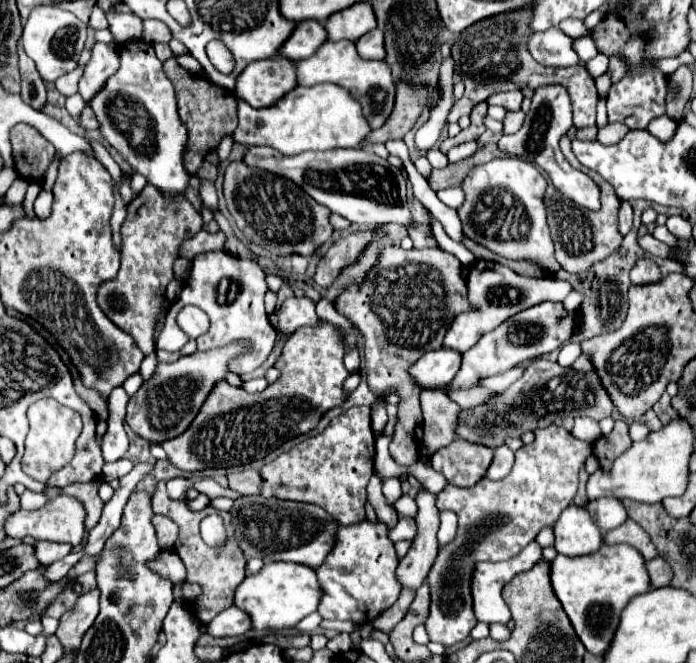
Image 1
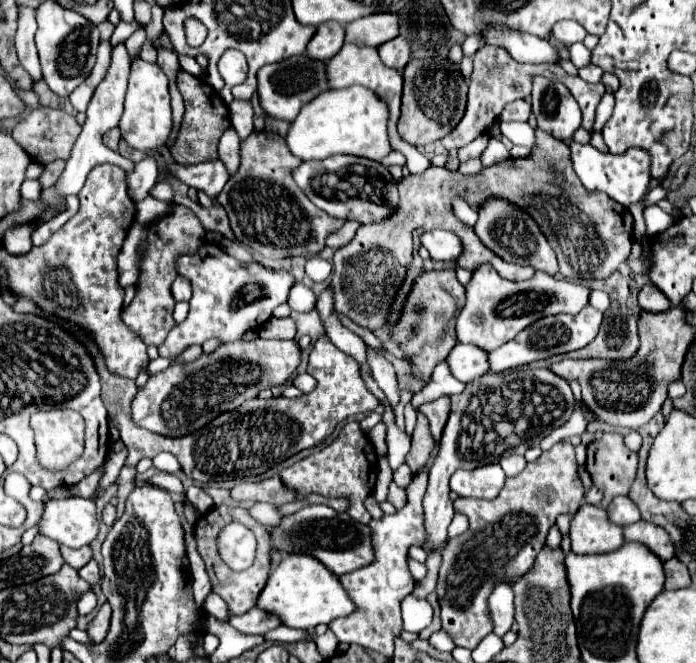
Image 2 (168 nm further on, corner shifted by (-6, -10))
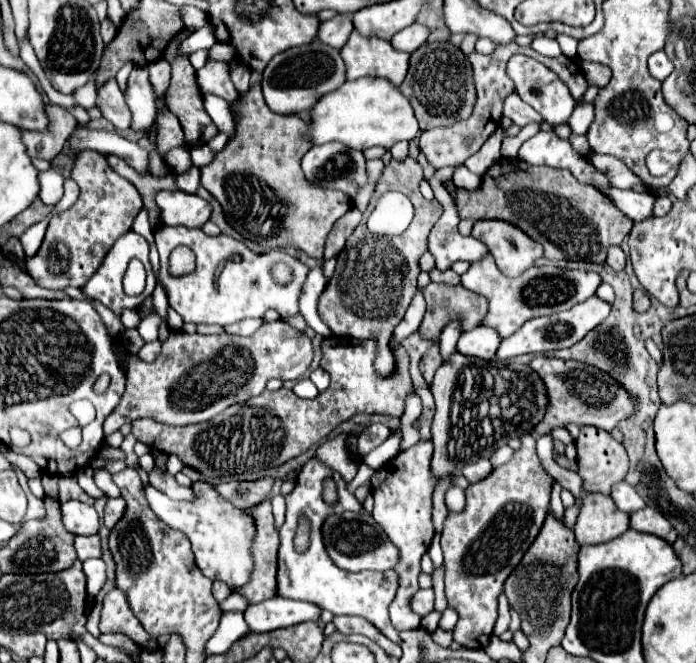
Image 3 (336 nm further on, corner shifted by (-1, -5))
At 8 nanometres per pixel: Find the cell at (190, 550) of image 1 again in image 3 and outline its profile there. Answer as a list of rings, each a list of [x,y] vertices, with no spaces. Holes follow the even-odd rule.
[[[269,499],[245,511],[247,515],[251,515],[255,523],[255,543],[251,547],[251,557],[255,559],[255,571],[251,571],[249,583],[239,587],[239,591],[233,591],[233,593],[245,597],[249,603],[259,603],[263,599],[275,597],[279,533],[273,529]]]

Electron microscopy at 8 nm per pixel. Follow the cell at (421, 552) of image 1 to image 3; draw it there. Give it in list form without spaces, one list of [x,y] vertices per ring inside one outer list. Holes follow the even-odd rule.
[[[455,351],[449,363],[443,363],[437,369],[429,389],[437,403],[437,413],[431,425],[431,441],[435,445],[431,471],[437,483],[451,473],[461,471],[467,463],[475,463],[483,457],[491,459],[493,451],[497,451],[501,445],[507,445],[509,439],[521,439],[525,433],[531,433],[547,413],[547,387],[543,387],[543,379],[529,365],[519,365],[513,361],[485,361],[477,357],[465,357]]]

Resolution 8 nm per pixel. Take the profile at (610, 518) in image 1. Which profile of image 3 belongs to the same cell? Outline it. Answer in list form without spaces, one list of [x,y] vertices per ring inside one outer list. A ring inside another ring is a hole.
[[[625,481],[615,483],[615,487],[611,489],[611,499],[619,507],[619,511],[625,511],[625,513],[633,513],[645,507],[645,501],[639,497],[639,493]]]

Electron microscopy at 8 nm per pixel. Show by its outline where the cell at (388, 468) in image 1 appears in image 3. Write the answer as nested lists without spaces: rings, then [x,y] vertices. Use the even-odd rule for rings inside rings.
[[[421,271],[421,273],[419,273],[417,293],[415,293],[415,297],[413,297],[413,301],[411,301],[411,305],[409,305],[405,317],[403,317],[403,321],[399,323],[399,327],[395,327],[395,331],[393,331],[391,339],[389,339],[391,351],[395,351],[397,345],[401,345],[401,341],[403,341],[405,337],[409,337],[411,333],[415,333],[415,331],[419,329],[421,319],[423,319],[423,315],[425,315],[425,297],[423,297],[423,289],[425,289],[425,285],[427,285],[429,281],[431,281],[431,279],[429,279],[429,273]]]

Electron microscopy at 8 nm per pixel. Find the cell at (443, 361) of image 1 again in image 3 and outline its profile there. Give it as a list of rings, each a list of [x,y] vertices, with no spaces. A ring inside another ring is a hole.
[[[475,327],[459,337],[457,351],[467,357],[493,359],[499,343],[501,343],[501,337],[497,335],[497,331],[489,327]]]

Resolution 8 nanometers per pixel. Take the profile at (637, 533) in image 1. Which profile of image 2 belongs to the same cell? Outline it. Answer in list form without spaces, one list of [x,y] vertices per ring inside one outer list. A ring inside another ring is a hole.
[[[638,520],[634,524],[628,524],[624,528],[624,538],[632,540],[632,542],[642,542],[648,548],[652,548],[652,552],[656,552],[664,562],[670,560],[674,556],[674,544],[668,536],[668,532],[652,522],[646,520]]]

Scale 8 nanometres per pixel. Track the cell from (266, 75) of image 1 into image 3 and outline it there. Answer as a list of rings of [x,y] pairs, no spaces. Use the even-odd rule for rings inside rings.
[[[313,41],[309,45],[291,47],[275,55],[263,71],[261,89],[271,111],[279,115],[293,115],[313,107],[313,103],[329,91],[335,91],[345,81],[345,65],[339,57],[339,51]]]

